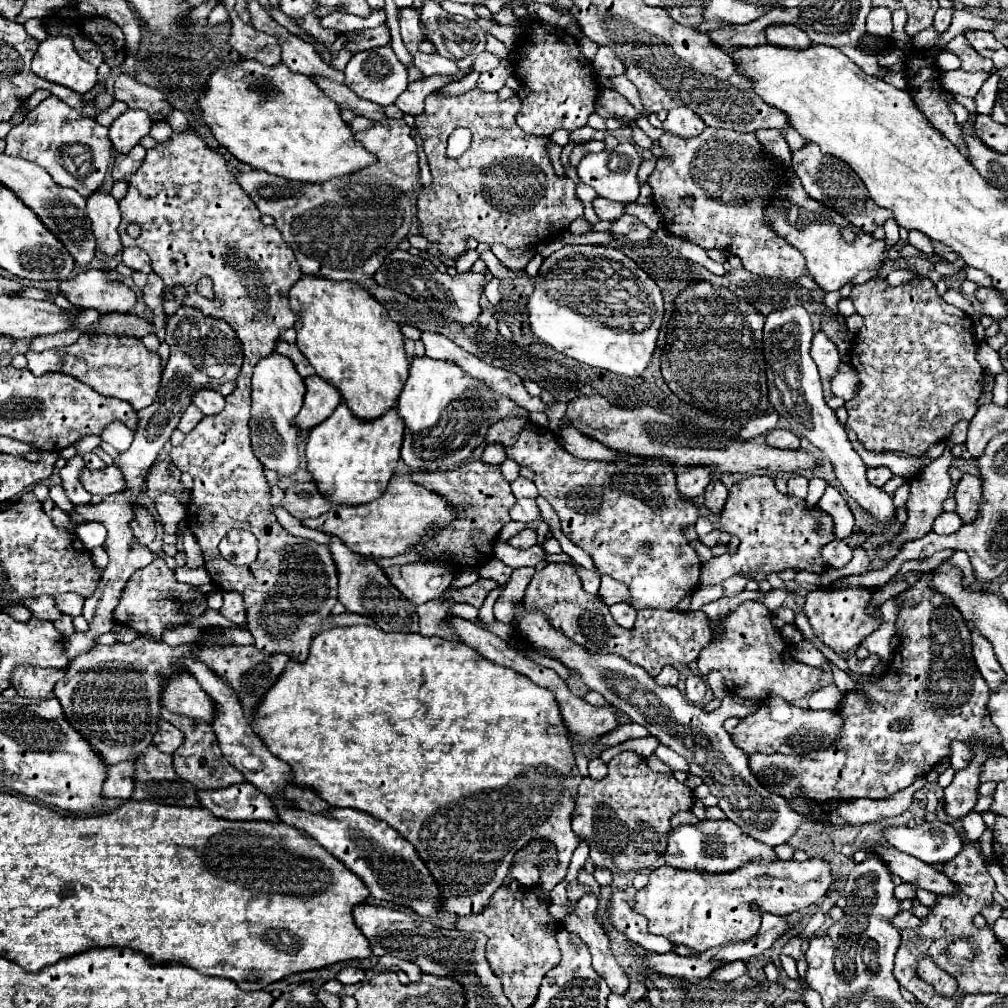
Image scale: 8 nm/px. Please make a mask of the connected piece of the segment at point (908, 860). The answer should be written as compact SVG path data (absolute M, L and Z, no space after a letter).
M875 846L871 852L877 854L887 866L893 876L899 876L903 882L915 884L923 890L929 890L933 894L955 894L957 886L935 866L929 866L909 854L901 854L895 848L885 848L885 846Z

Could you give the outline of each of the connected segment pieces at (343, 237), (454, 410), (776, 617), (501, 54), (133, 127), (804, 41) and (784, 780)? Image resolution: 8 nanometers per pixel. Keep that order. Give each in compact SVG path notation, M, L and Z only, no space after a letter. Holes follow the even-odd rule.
M387 118L385 122L377 122L377 120L371 120L373 126L369 130L361 130L361 132L353 132L353 138L357 138L357 142L361 142L371 154L377 156L377 162L373 166L365 166L361 170L357 170L357 174L345 174L345 178L331 178L329 182L323 182L323 184L311 184L311 182L289 182L287 178L277 178L269 172L263 172L263 170L245 170L245 172L239 172L235 170L235 178L237 178L237 184L249 194L249 198L255 202L255 206L259 208L261 214L271 214L275 218L275 226L281 230L283 234L283 240L291 246L303 274L307 276L319 276L319 278L329 278L329 280L351 280L351 282L361 282L363 278L371 278L377 268L381 266L381 262L385 260L387 254L391 254L397 244L405 238L409 238L411 230L413 230L413 218L417 218L417 194L421 190L421 182L419 182L419 158L417 158L417 144L415 140L411 138L411 128L401 120L401 118Z
M429 356L413 358L409 366L409 378L397 402L397 412L401 422L405 424L401 460L411 468L449 468L465 462L477 446L483 444L487 428L497 422L497 418L507 418L509 414L529 416L527 410L521 410L517 402L511 398L501 398L501 394L493 394L485 386L485 382L477 382L477 378L469 378L455 362L449 360L433 360Z
M779 608L779 610L775 610L775 614L773 614L773 626L777 626L777 630L781 630L785 624L793 624L793 618L795 618L793 610L789 610L789 608Z
M486 34L486 50L498 56L501 60L509 55L505 45L491 34Z
M127 110L121 114L109 128L109 140L111 148L117 154L127 154L133 146L139 144L139 140L149 134L151 120L145 110Z
M767 26L767 40L777 46L799 50L809 46L809 36L803 30L797 30L797 26Z
M923 576L905 592L897 594L899 614L895 622L895 632L901 634L901 644L893 652L893 660L883 674L883 678L869 680L865 684L855 684L855 692L843 694L837 712L843 718L841 738L829 746L829 750L817 752L817 758L805 756L785 756L785 754L749 754L749 768L761 786L777 788L777 794L793 798L793 794L803 794L811 802L847 802L857 798L881 800L903 790L913 782L913 778L925 776L937 766L943 758L951 756L951 742L971 738L987 740L989 744L1001 744L1001 734L993 726L987 710L989 686L983 680L981 672L973 660L973 642L971 632L965 626L963 616L955 606L943 598L939 592L929 590L929 580ZM863 692L869 698L869 704L859 698Z

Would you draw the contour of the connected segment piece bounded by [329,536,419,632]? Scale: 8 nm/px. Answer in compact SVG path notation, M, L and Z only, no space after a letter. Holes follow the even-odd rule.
M331 536L329 548L333 552L335 564L343 566L339 572L339 582L341 582L339 584L339 602L349 612L369 616L385 632L419 632L419 616L415 612L413 602L405 600L405 596L401 600L401 592L387 580L387 576L383 574L381 568L377 568L375 562L371 562L367 558L359 558L339 538L333 538L333 536ZM351 566L363 566L363 572L359 568L351 568Z

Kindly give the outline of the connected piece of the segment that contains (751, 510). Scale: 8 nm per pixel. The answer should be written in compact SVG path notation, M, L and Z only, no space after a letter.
M749 476L731 486L725 510L719 516L719 528L735 534L741 544L737 554L711 558L701 566L701 584L719 584L733 574L751 574L755 582L785 568L823 572L821 548L833 540L833 518L819 508L807 510L801 498L785 496L775 488L769 476Z

